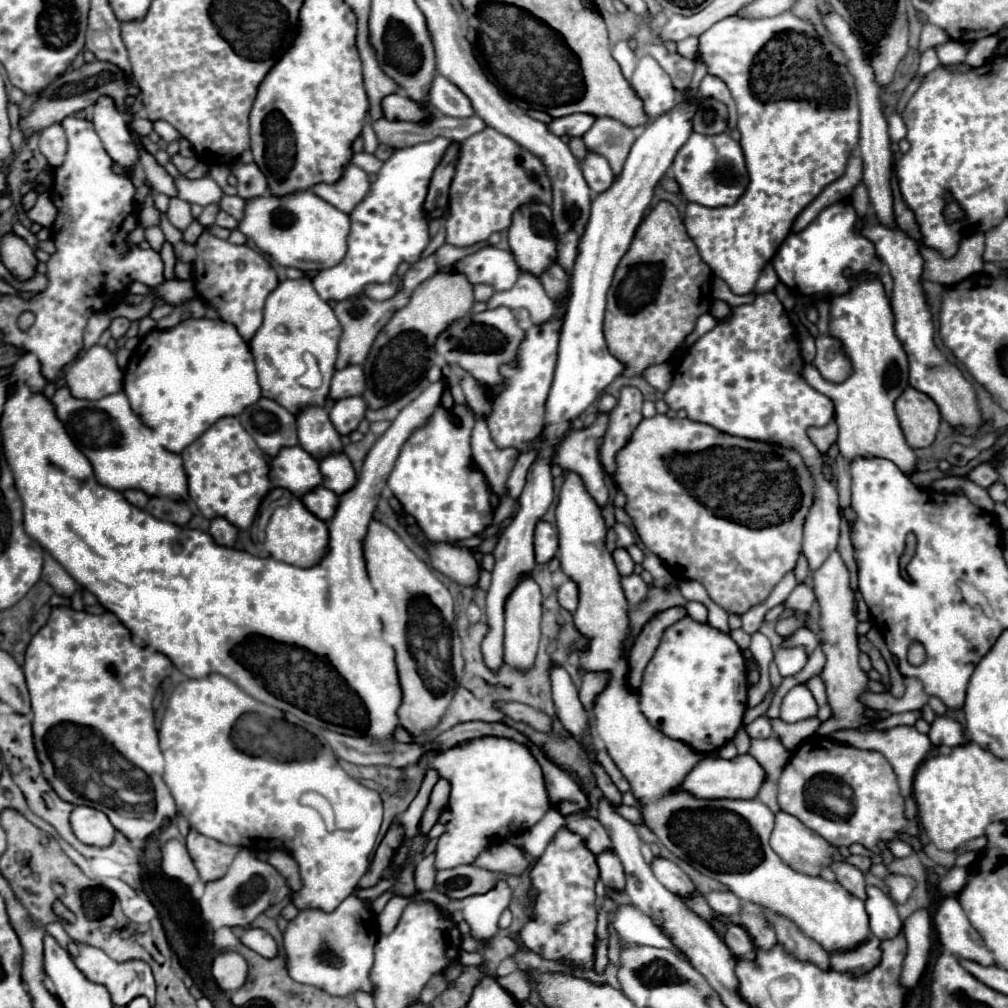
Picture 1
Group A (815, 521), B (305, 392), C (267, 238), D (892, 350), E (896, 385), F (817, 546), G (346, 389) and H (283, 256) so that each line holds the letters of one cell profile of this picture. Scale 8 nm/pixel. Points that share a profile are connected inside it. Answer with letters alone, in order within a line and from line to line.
A F
B
C H
D E
G

